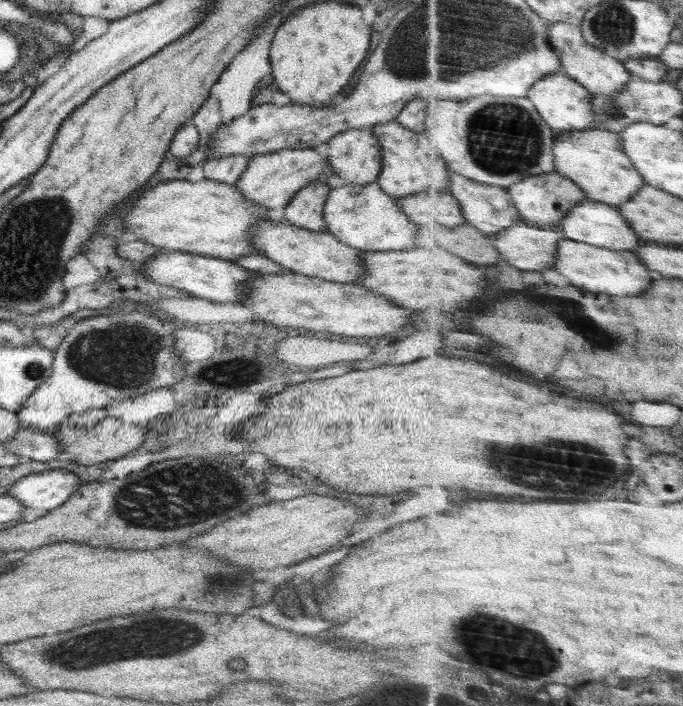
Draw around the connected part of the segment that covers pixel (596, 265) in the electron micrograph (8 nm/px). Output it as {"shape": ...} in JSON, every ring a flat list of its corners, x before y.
{"shape":[[564,238,560,242,557,254,558,261,556,261,555,270,566,276,572,284,582,286,584,290,592,292,614,296,644,294,652,286,652,283,661,278,661,274,648,268,635,251,610,250]]}

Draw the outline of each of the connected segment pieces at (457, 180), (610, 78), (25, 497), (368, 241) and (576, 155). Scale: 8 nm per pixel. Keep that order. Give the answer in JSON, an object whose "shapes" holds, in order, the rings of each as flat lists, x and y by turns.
{"shapes":[[[451,171,452,182,448,190,460,200,468,223,488,235,498,235,522,220,520,209,514,204,513,196,506,187,484,184,463,174]],[[551,21,549,35,554,50,562,59,563,72,578,79,578,82,581,82,588,90,605,95,617,95,629,85,630,81,633,81,634,74,629,67,618,58,606,54,604,50,598,50,596,46,592,46,581,26,569,22]],[[50,470,44,474,29,474,17,480,7,494,24,505,25,523,46,516,57,509,80,486,80,477,62,470]],[[341,183,330,188,323,210,326,232,358,251,397,251,412,249,418,242,418,226,403,213,395,197,376,183]],[[596,128,573,130,567,136,558,135,555,146,556,171,577,182,593,201,620,206,647,185,644,175,625,153,622,132]]]}

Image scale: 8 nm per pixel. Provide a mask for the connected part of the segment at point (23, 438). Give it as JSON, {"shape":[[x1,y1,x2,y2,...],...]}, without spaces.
{"shape":[[29,428,18,429,18,432,3,447,26,460,48,462,58,458,62,452,53,431,36,431]]}

